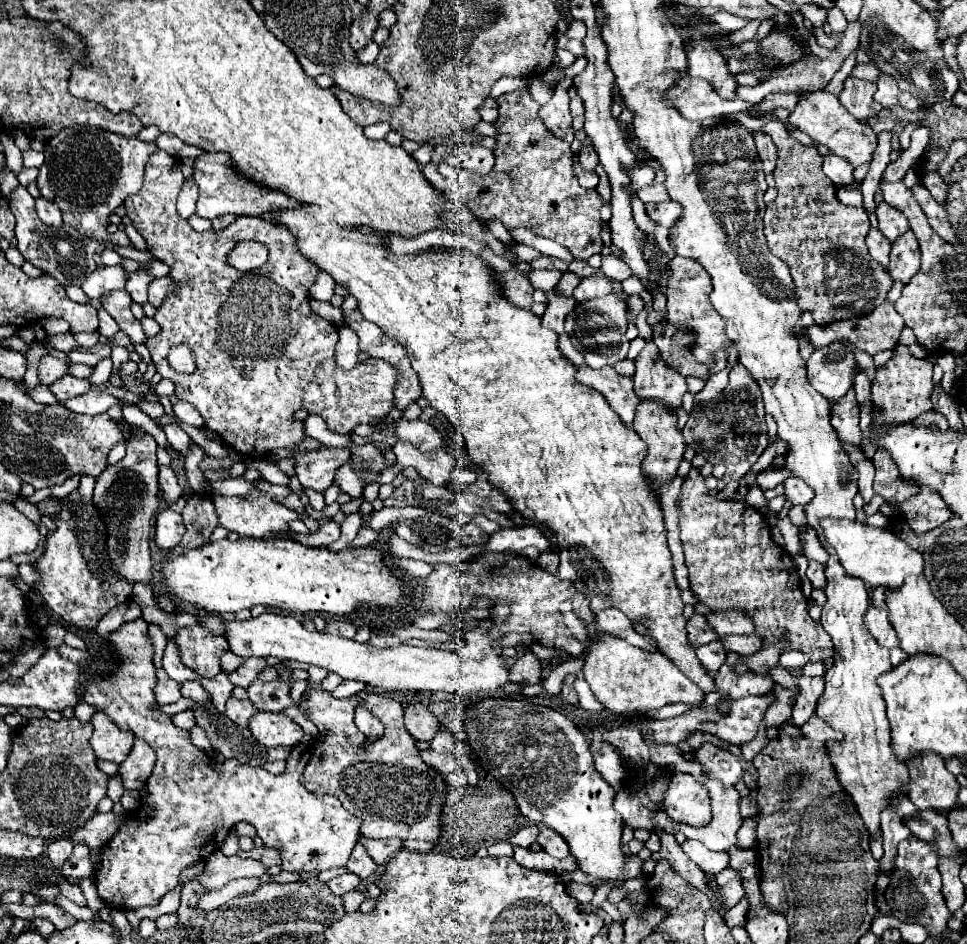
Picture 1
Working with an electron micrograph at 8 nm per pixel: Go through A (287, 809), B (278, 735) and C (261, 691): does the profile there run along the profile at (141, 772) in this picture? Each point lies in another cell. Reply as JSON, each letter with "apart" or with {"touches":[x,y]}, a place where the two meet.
{"A":{"touches":[153,751]},"B":"apart","C":"apart"}

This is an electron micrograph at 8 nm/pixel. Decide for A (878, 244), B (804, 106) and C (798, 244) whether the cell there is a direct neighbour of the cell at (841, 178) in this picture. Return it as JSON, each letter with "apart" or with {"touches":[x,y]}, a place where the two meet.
{"A":"apart","B":{"touches":[844,158]},"C":{"touches":[825,173]}}

